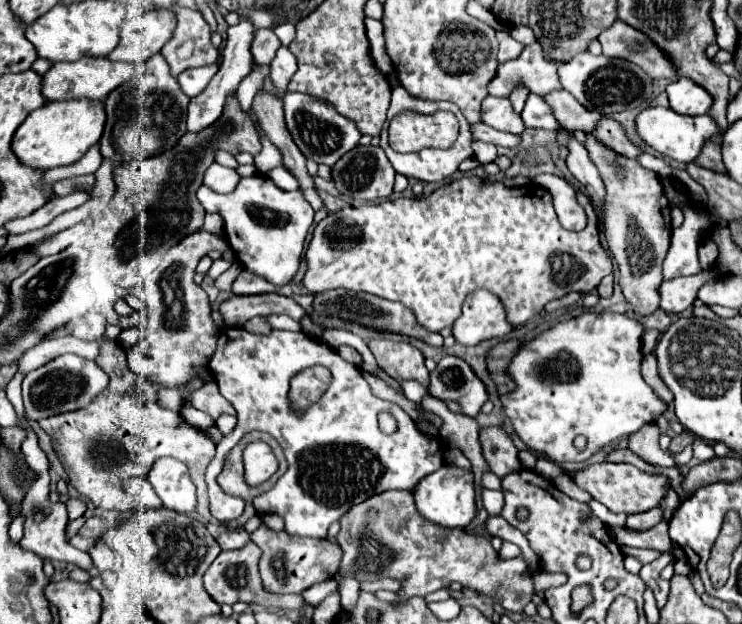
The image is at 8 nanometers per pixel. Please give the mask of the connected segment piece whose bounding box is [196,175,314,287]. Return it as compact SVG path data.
M252 175L242 177L238 187L228 195L220 195L202 185L196 197L206 211L222 215L226 241L246 271L264 277L276 287L294 277L300 265L304 239L314 221L314 209L304 201L302 193L282 191L272 179Z

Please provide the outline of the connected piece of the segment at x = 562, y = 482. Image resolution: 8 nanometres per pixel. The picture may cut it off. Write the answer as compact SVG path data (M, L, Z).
M568 475L556 477L554 483L556 483L556 487L558 487L560 491L564 491L564 493L566 493L568 497L572 497L572 499L578 499L578 501L584 501L584 503L590 503L590 501L592 501L590 493L586 493L584 489L580 489Z

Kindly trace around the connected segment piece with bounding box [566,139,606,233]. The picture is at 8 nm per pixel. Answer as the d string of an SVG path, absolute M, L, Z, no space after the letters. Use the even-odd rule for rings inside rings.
M572 139L568 143L568 149L570 149L570 155L566 157L566 165L568 165L570 173L590 193L592 205L598 211L596 213L598 215L598 229L600 229L600 233L604 233L606 231L606 225L604 225L604 183L600 181L600 175L598 175L596 165L588 159L588 151L576 139Z

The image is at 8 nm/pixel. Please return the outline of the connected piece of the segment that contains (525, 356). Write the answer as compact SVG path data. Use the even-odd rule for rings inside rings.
M586 311L574 319L562 321L548 331L536 335L532 341L520 343L516 355L508 363L508 377L514 381L514 389L500 397L508 419L516 435L536 453L548 455L556 463L586 461L596 451L612 445L614 441L636 433L642 425L654 423L666 405L652 393L640 375L642 363L642 337L644 327L626 315L602 311ZM584 435L588 445L584 451L574 447L574 437Z

